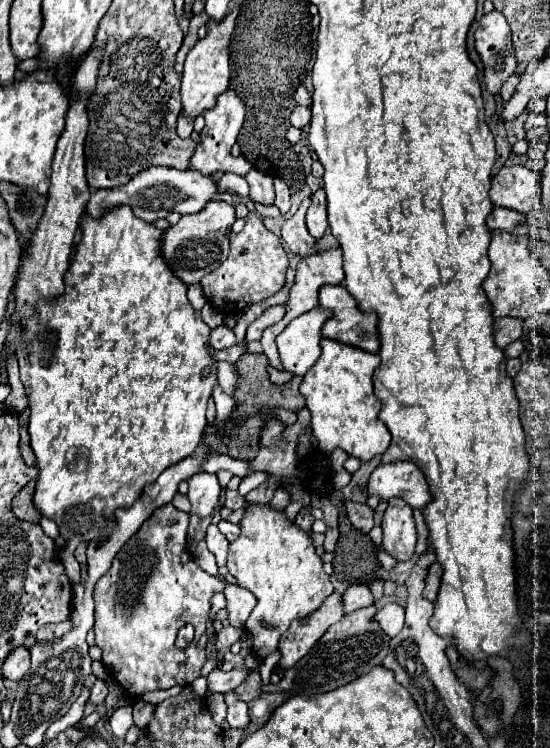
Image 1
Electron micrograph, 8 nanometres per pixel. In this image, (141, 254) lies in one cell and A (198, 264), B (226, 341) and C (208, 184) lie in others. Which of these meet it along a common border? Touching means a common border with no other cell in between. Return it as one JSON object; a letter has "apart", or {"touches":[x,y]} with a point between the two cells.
{"A":{"touches":[167,264]},"B":{"touches":[208,337]},"C":{"touches":[118,207]}}

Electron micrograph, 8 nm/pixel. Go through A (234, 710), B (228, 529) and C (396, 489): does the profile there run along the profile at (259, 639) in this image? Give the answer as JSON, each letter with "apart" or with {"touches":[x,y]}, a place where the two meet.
{"A":"apart","B":{"touches":[239,534]},"C":"apart"}

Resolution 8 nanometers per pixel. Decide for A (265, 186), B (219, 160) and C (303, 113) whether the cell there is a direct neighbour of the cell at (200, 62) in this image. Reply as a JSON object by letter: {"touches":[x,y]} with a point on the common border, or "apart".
{"A":"apart","B":{"touches":[215,102]},"C":"apart"}

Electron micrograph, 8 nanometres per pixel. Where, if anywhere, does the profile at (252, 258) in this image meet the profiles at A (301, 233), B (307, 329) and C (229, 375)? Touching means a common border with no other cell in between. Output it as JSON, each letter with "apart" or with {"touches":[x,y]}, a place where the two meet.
{"A":{"touches":[282,242]},"B":"apart","C":"apart"}

